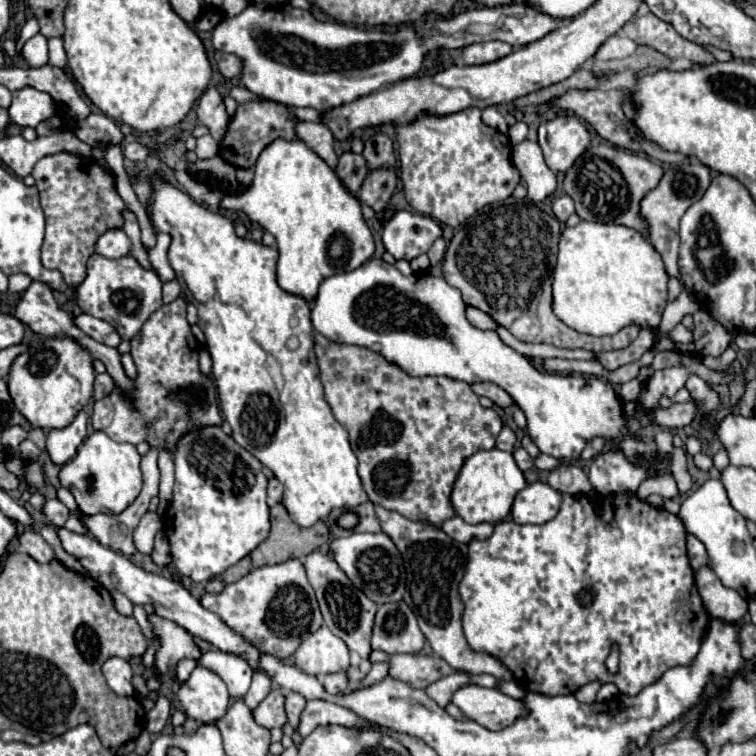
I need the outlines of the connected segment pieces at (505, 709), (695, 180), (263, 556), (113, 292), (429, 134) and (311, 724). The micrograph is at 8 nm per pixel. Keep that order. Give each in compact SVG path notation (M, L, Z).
M467 684L455 690L451 702L473 722L487 730L499 730L509 726L519 714L525 712L523 702L505 696L499 690Z
M685 160L677 166L669 166L665 170L663 178L659 180L657 188L653 188L653 192L647 192L641 200L641 218L647 222L649 242L661 254L661 258L665 262L665 270L669 272L669 276L679 278L683 288L685 288L685 284L683 284L678 268L679 220L685 214L685 210L705 194L709 182L711 182L711 172L707 166L691 164L689 160Z
M275 504L275 506L271 506L271 532L269 532L269 536L267 536L249 556L245 556L245 560L239 560L235 566L227 568L227 570L223 572L223 582L227 582L227 584L229 584L229 582L235 582L235 580L239 580L241 576L249 574L253 568L259 568L259 566L285 562L285 560L289 560L293 554L295 554L295 558L303 558L303 556L307 556L309 552L315 552L319 546L323 546L323 544L327 542L327 538L329 538L329 530L327 530L327 526L325 526L323 522L317 522L317 524L313 524L313 526L309 526L309 528L299 528L299 526L289 518L285 506L283 506L283 504Z
M99 254L89 256L87 276L77 286L75 298L85 314L107 320L119 332L121 340L131 340L147 322L147 318L163 306L159 276L153 270L143 268L133 256L119 260L109 260Z
M475 106L447 116L423 114L411 124L397 124L395 134L407 202L441 224L457 228L485 206L507 200L521 180L509 160L509 138L483 124Z
M307 700L295 732L299 732L301 736L307 736L319 724L341 724L341 726L371 728L369 722L361 720L355 712L349 712L349 708L343 708L343 706L327 702L327 700Z

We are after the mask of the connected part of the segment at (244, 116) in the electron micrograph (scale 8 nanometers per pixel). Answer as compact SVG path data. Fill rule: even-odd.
M269 100L239 104L237 114L229 122L225 138L219 144L219 154L223 156L223 160L233 164L235 168L251 168L255 164L257 156L263 152L263 148L267 144L271 144L275 138L285 138L285 140L295 138L295 132L293 132L295 122L297 122L297 118L291 116L285 106L269 102Z

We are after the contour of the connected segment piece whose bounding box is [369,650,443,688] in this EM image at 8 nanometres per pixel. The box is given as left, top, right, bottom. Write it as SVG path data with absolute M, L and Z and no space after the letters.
M373 650L369 656L371 664L385 662L389 666L389 674L395 680L405 680L411 688L427 688L429 684L437 682L443 674L437 666L437 660L427 654L397 654L389 656L387 652Z

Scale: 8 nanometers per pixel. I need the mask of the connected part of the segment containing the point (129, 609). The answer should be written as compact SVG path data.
M111 592L111 596L113 596L115 608L117 608L119 614L123 614L123 616L131 616L133 614L133 604L121 592Z

